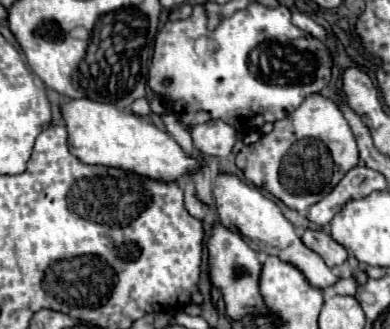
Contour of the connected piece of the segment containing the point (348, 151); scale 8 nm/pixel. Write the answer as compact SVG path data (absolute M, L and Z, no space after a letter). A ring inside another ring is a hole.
M308 95L294 113L276 121L270 133L236 155L236 167L242 169L250 183L272 193L294 211L306 211L322 201L356 165L358 147L354 135L338 105L322 95Z

